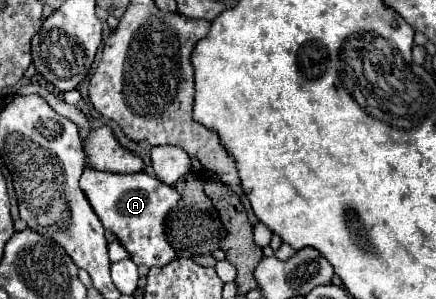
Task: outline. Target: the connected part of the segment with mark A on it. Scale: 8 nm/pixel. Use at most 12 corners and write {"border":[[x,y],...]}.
{"border":[[86,165],[80,187],[136,265],[176,253],[166,215],[182,199],[148,173]]}

